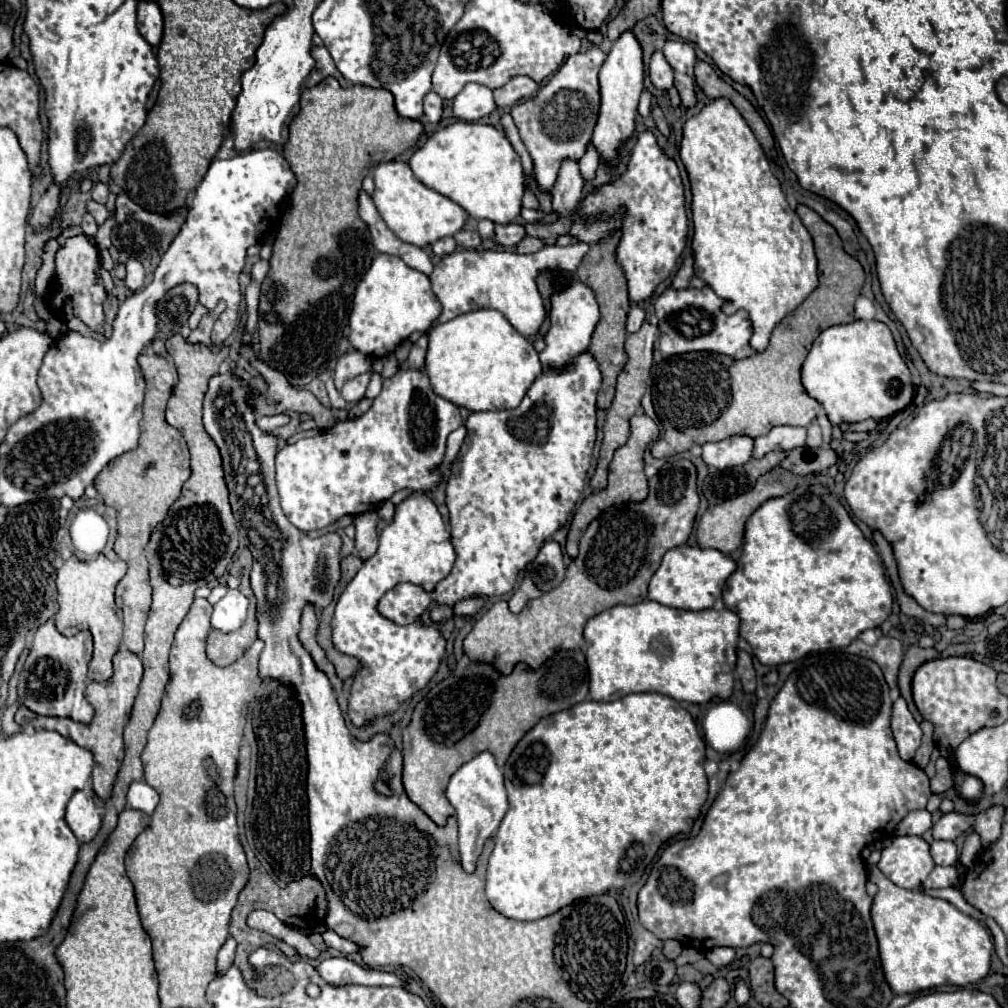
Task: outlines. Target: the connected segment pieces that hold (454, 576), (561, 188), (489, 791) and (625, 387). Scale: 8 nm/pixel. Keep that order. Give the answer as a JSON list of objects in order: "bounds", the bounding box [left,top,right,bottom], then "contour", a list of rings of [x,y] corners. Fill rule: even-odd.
[{"bounds":[378,350,602,626],"contour":[[[586,350],[574,358],[570,368],[562,368],[562,372],[544,368],[518,408],[500,412],[470,412],[464,424],[468,434],[456,460],[452,462],[452,474],[446,484],[450,534],[456,550],[454,568],[430,592],[410,582],[396,584],[378,602],[378,612],[384,618],[406,626],[418,622],[432,604],[454,606],[456,602],[472,596],[504,596],[514,588],[520,570],[524,570],[524,566],[534,560],[540,546],[566,524],[584,490],[596,442],[596,394],[600,384],[602,374],[598,362]]]},{"bounds":[552,160,584,218],"contour":[[[564,160],[558,180],[552,190],[552,210],[562,218],[570,218],[578,214],[578,204],[582,202],[584,180],[578,170],[578,162]]]},{"bounds":[446,752,508,874],"contour":[[[480,752],[470,762],[460,766],[460,770],[450,778],[450,784],[446,788],[446,798],[456,808],[462,868],[468,874],[474,872],[476,860],[484,848],[484,842],[496,832],[496,828],[500,826],[500,822],[508,810],[504,774],[498,767],[490,752]]]},{"bounds":[590,322,658,490],"contour":[[[644,322],[642,328],[634,334],[630,334],[626,338],[626,354],[628,354],[628,362],[624,366],[624,370],[618,374],[618,384],[616,384],[616,396],[612,400],[612,406],[606,410],[606,424],[604,424],[604,440],[600,446],[600,456],[598,456],[598,466],[594,476],[590,478],[590,488],[592,490],[602,490],[606,488],[606,472],[608,472],[608,464],[614,456],[614,452],[626,444],[630,428],[628,422],[630,418],[636,414],[636,410],[640,408],[640,400],[644,396],[646,390],[646,382],[650,376],[650,368],[652,368],[652,352],[654,352],[654,342],[658,338],[658,326],[652,326],[650,322]]]}]

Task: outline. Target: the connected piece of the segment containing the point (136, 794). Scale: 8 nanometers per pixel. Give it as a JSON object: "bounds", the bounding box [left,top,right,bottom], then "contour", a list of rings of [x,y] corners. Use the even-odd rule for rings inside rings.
{"bounds":[128,782,158,814],"contour":[[[146,782],[130,784],[130,790],[128,790],[128,806],[130,808],[152,814],[156,804],[158,804],[158,792],[152,786],[148,786]]]}

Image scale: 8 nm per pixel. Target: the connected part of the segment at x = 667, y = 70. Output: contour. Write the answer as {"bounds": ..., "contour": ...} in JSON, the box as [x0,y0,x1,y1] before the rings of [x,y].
{"bounds":[648,52,674,90],"contour":[[[654,52],[650,58],[650,68],[648,68],[648,76],[652,80],[652,84],[658,90],[668,90],[674,84],[674,70],[670,68],[670,64],[666,62],[666,58],[662,56],[662,52]]]}

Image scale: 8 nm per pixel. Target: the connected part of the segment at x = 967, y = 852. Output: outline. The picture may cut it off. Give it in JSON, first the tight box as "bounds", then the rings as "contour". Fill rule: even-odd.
{"bounds":[960,832,982,868],"contour":[[[974,832],[968,834],[966,844],[964,844],[964,848],[962,848],[962,854],[960,854],[960,864],[962,864],[964,868],[972,868],[976,856],[980,854],[980,850],[982,850],[982,846],[980,846],[978,834],[974,834]]]}

